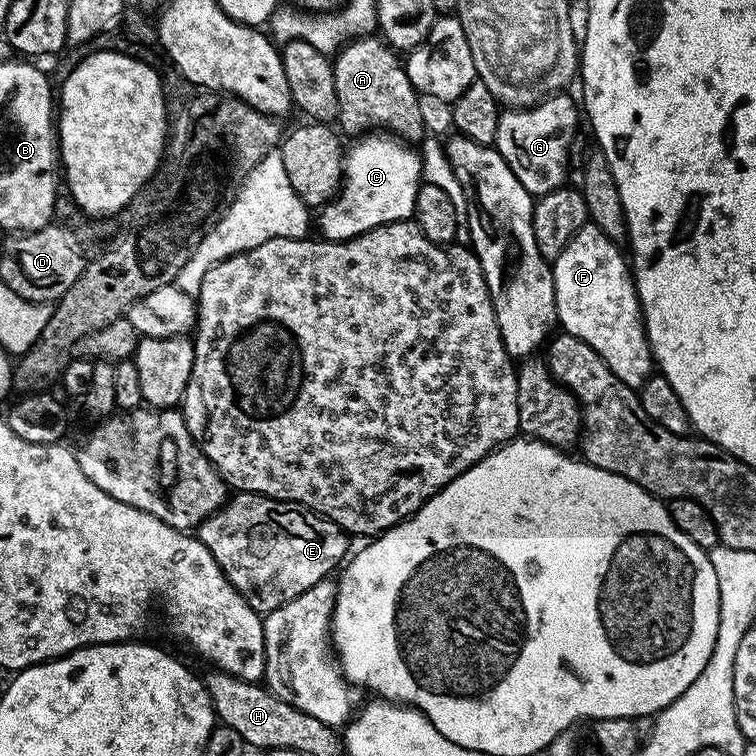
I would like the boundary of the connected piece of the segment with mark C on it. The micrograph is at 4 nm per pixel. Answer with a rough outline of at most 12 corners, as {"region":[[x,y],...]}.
{"region":[[365,134],[319,235],[349,240],[416,210],[420,153]]}

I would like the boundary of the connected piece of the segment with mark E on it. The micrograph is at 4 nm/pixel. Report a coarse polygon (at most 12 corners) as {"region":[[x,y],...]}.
{"region":[[236,492],[198,526],[261,614],[345,563],[349,533]]}

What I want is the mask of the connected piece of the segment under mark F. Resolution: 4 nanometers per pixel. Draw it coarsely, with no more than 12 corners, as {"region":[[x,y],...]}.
{"region":[[587,222],[551,261],[558,324],[633,390],[654,372],[621,245]]}

